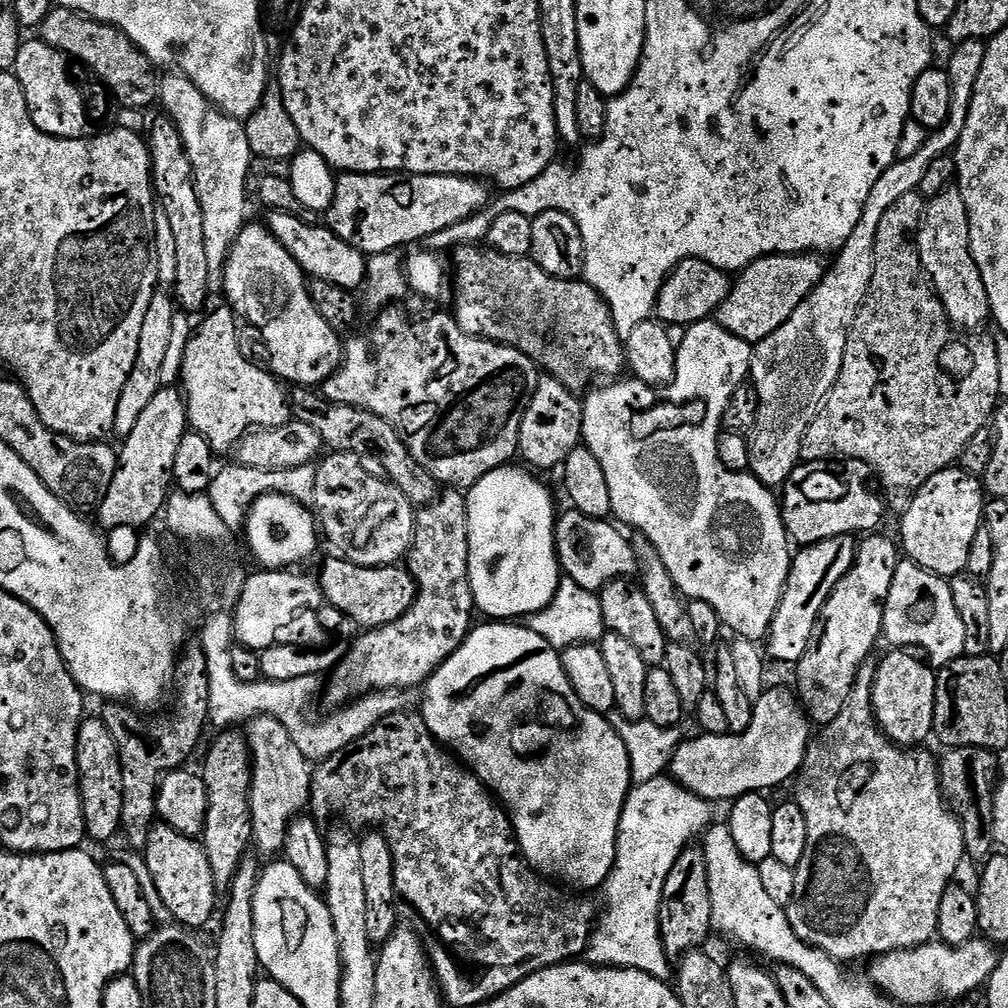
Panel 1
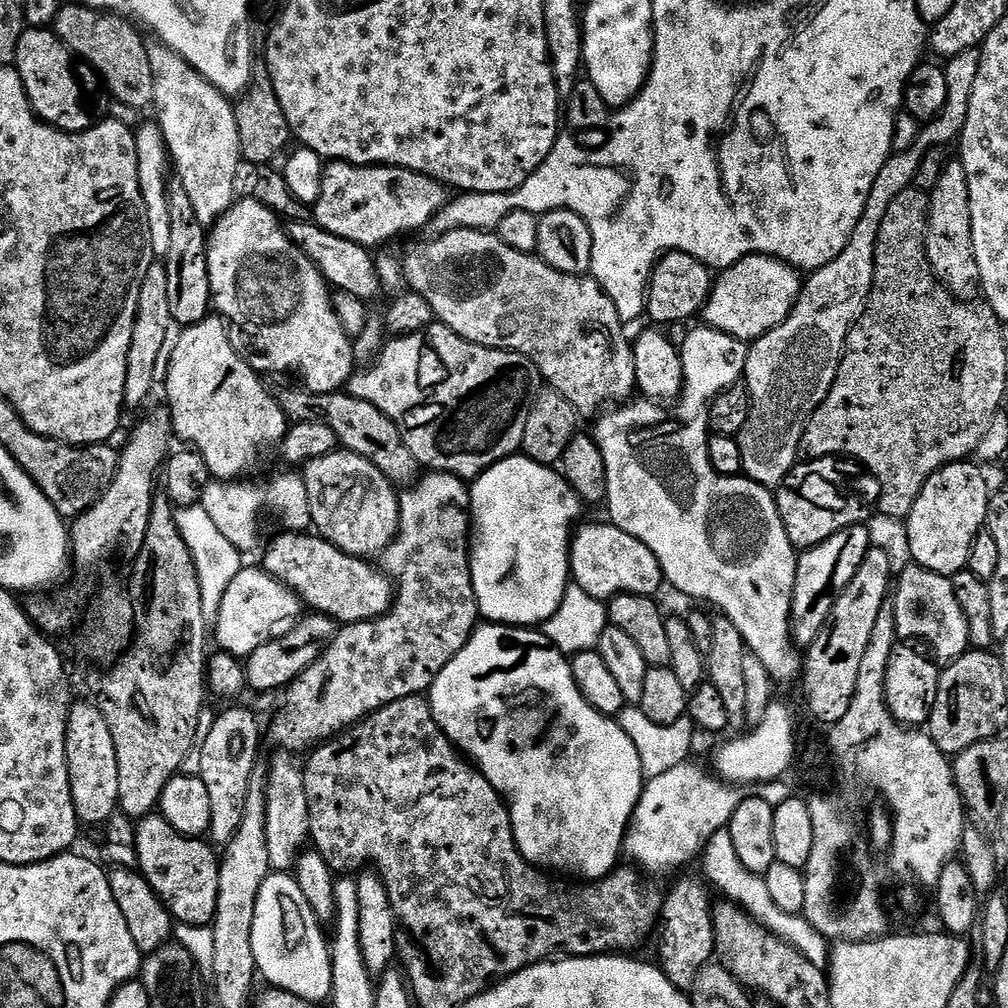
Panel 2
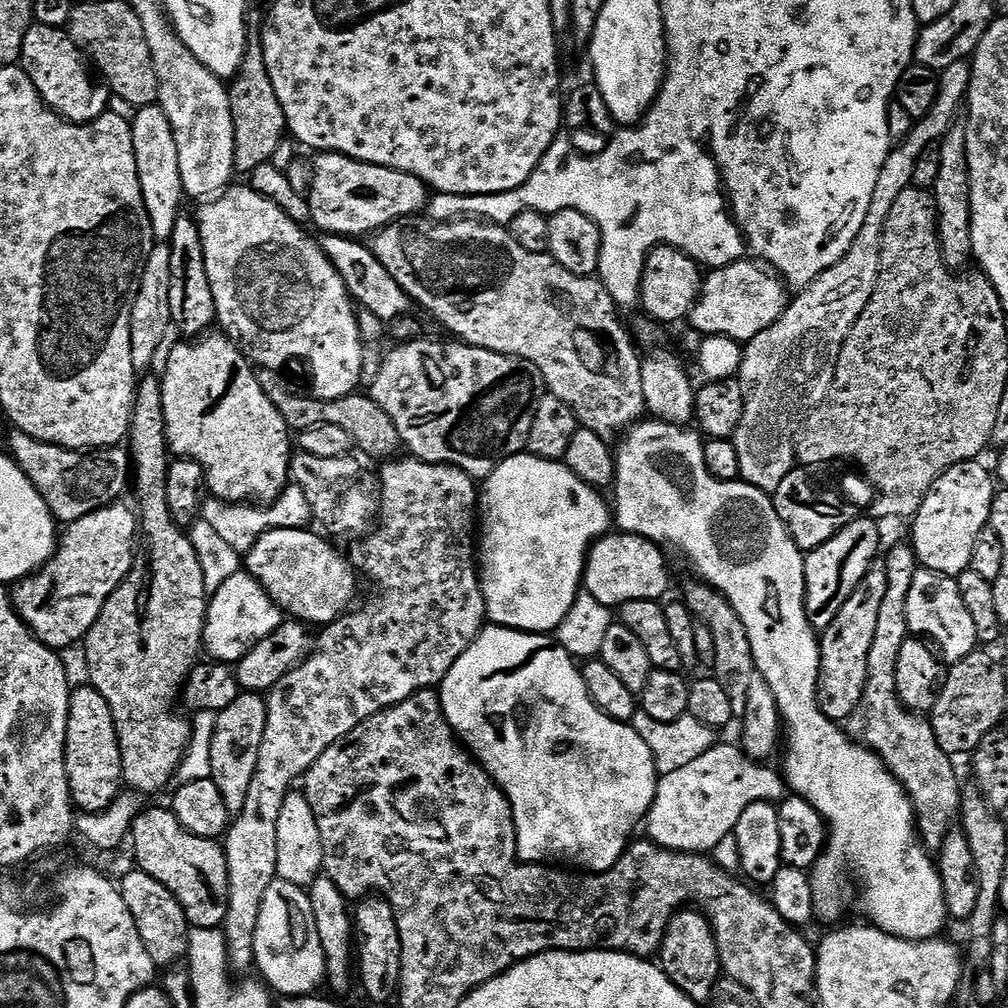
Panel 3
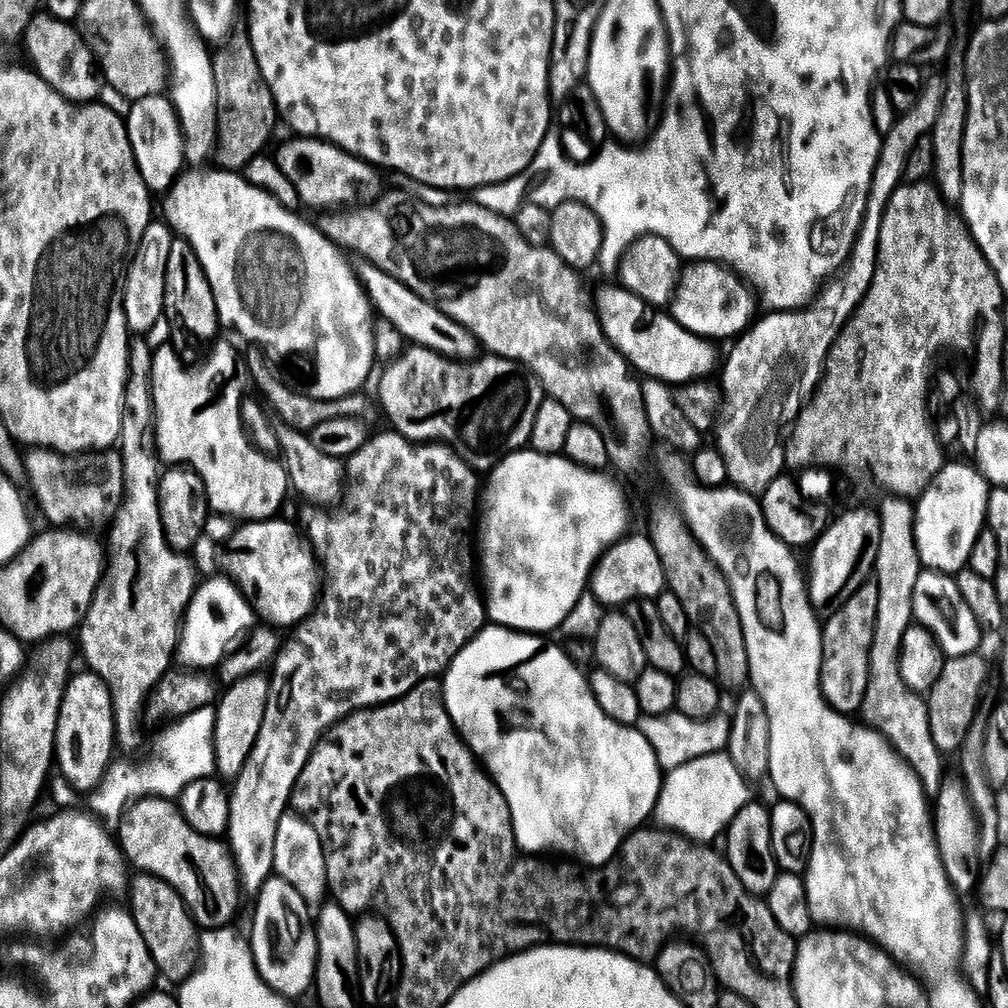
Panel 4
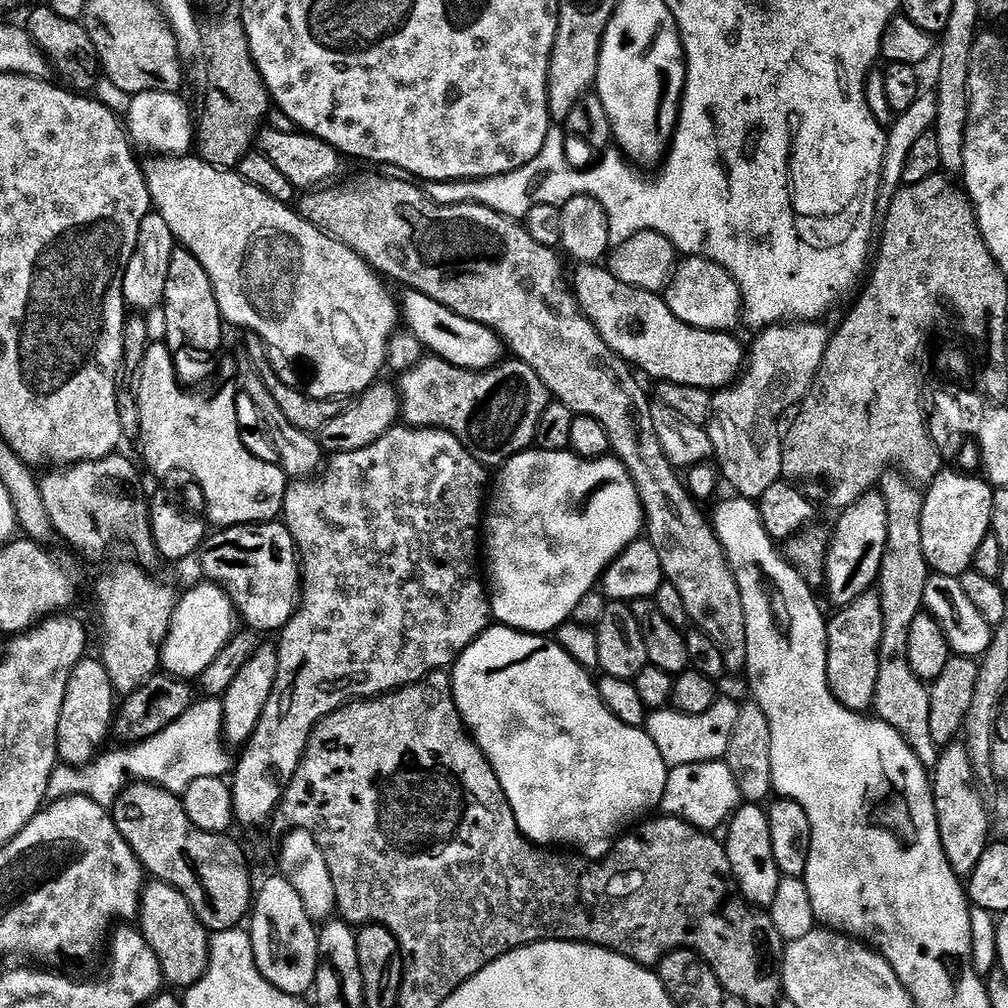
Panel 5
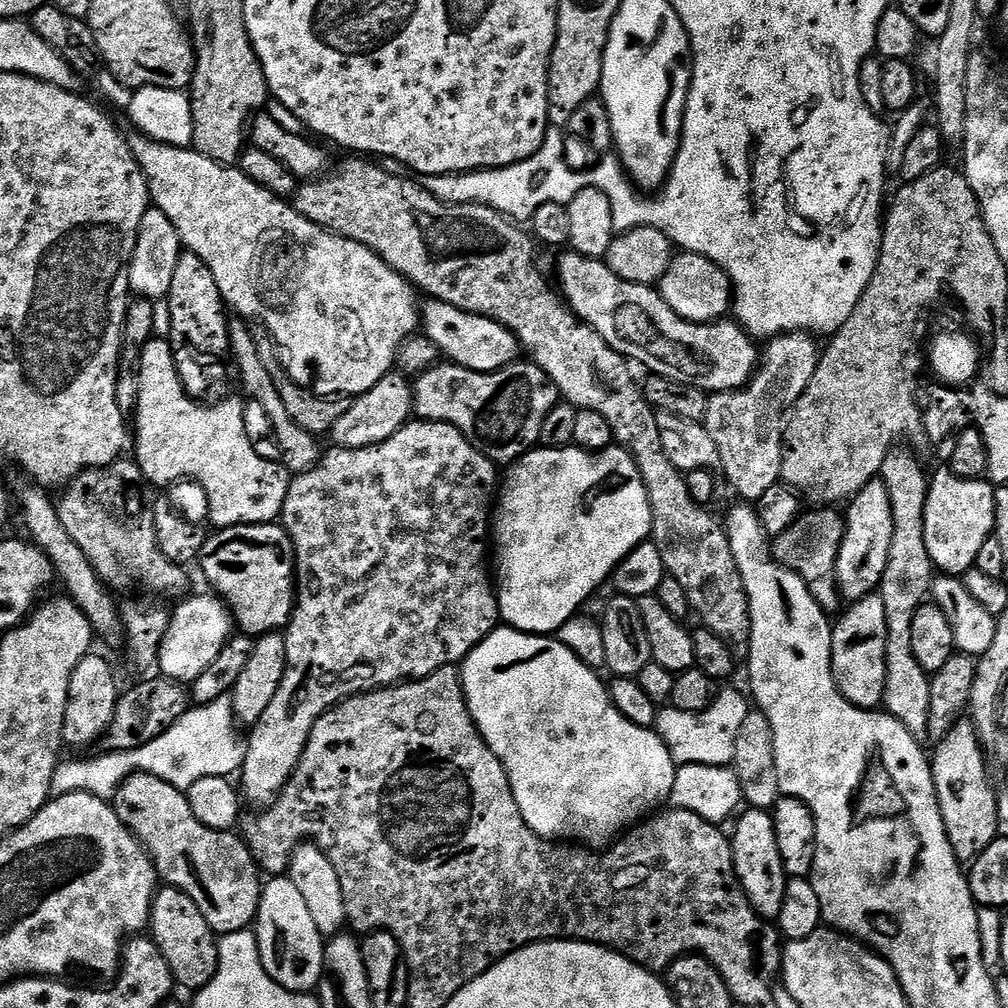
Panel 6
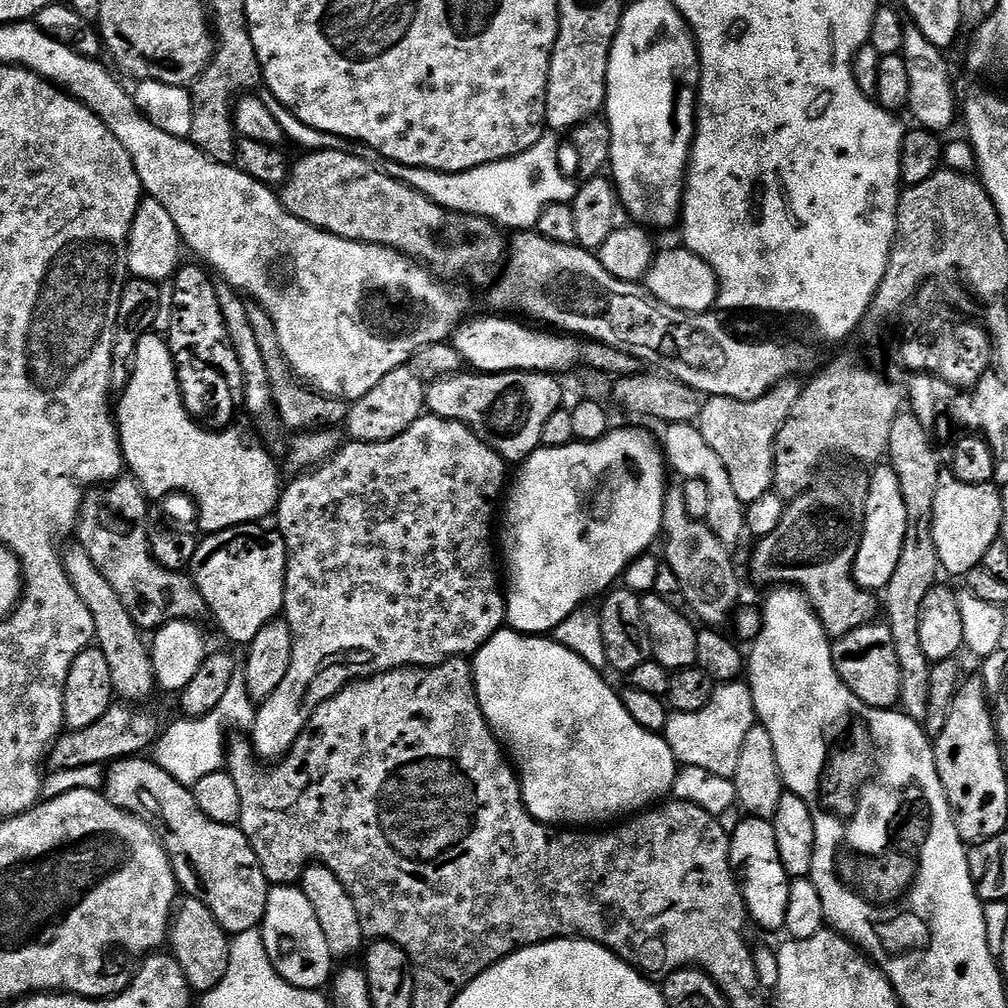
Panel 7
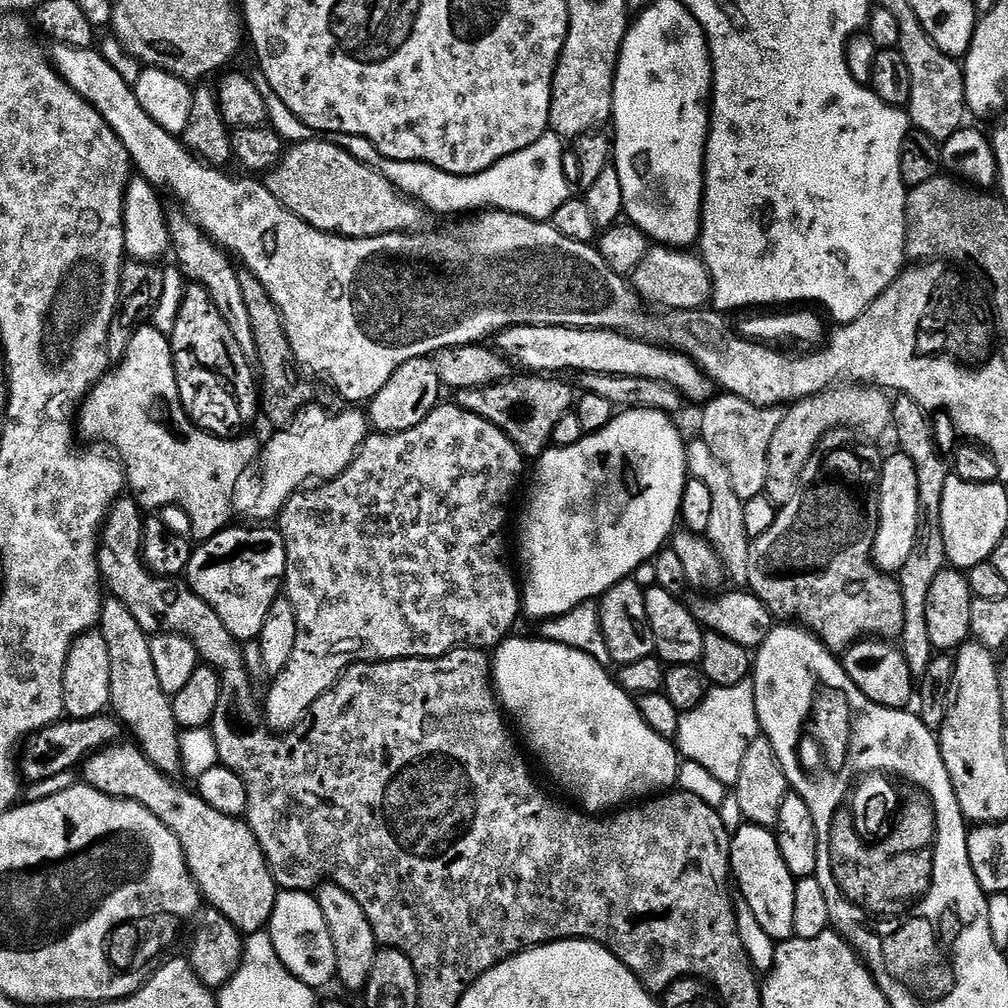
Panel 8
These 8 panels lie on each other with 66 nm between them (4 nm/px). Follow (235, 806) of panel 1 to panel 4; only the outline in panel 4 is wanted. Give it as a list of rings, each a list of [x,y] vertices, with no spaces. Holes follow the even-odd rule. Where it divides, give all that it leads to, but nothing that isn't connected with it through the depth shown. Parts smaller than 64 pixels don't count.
[[[261,674],[244,678],[237,684],[229,684],[225,691],[228,693],[225,696],[223,693],[215,705],[217,724],[213,746],[216,751],[216,772],[225,781],[235,781],[242,774],[254,750],[254,742],[258,742],[258,730],[262,730],[262,722],[266,718],[269,683],[269,677]]]

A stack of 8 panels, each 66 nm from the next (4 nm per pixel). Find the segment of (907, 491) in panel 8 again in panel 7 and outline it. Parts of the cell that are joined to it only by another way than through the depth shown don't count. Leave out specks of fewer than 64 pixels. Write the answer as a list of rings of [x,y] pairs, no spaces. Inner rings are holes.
[[[880,462],[871,469],[868,478],[868,497],[864,511],[864,533],[858,546],[858,554],[852,563],[852,576],[859,588],[868,592],[879,593],[888,587],[890,578],[902,558],[902,546],[906,542],[906,498],[902,498],[902,486],[898,474],[891,463]],[[877,467],[877,468],[876,468]]]

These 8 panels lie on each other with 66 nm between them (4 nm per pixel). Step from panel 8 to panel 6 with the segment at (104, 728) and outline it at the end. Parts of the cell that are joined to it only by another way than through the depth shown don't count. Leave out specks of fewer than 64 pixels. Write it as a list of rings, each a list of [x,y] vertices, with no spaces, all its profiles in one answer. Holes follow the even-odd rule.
[[[167,678],[148,680],[128,693],[121,695],[116,702],[114,718],[108,726],[108,731],[102,737],[109,753],[132,751],[152,742],[166,730],[179,722],[190,709],[190,692],[185,685]]]

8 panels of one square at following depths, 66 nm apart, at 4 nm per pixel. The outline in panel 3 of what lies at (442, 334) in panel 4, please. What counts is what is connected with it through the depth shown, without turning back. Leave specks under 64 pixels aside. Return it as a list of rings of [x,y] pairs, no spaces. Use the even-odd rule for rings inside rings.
[[[324,234],[321,237],[318,240],[320,249],[328,255],[328,261],[342,278],[349,296],[360,308],[370,310],[370,314],[374,314],[385,322],[391,322],[407,314],[408,307],[410,307],[407,294],[402,290],[402,286],[398,286],[398,282],[394,282],[386,266],[378,262],[378,258],[372,253],[367,243],[351,236]]]

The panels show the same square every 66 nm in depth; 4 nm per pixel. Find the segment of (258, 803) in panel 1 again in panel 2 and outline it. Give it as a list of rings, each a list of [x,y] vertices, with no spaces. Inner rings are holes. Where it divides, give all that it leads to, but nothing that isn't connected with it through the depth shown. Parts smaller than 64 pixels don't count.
[[[279,754],[272,760],[272,769],[266,772],[266,851],[270,854],[272,872],[284,874],[295,869],[296,859],[309,843],[308,799],[301,765],[295,764],[293,757]]]

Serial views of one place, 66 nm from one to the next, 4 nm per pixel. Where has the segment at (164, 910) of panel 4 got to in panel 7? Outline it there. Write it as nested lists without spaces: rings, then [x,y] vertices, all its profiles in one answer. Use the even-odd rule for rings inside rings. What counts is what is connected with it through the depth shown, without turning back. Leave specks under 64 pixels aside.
[[[185,895],[175,905],[166,940],[169,945],[172,943],[170,954],[178,962],[193,993],[209,992],[214,990],[214,986],[218,986],[218,982],[222,982],[222,974],[226,974],[226,966],[230,958],[230,936],[216,921],[214,914],[204,905],[203,900]]]

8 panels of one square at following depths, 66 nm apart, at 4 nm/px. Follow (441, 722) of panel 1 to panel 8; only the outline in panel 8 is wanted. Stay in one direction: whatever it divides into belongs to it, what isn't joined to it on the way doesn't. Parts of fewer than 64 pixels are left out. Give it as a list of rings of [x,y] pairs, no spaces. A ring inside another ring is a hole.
[[[509,638],[495,649],[494,655],[490,660],[492,666],[492,683],[496,690],[496,695],[500,701],[500,707],[510,717],[511,723],[520,727],[519,735],[524,735],[523,743],[528,743],[527,751],[540,759],[540,764],[552,775],[552,780],[556,784],[561,784],[574,799],[580,800],[579,807],[588,814],[612,814],[633,802],[643,801],[645,798],[655,797],[657,794],[667,793],[677,787],[680,779],[680,766],[682,757],[673,741],[666,736],[660,736],[642,718],[637,701],[629,696],[610,673],[604,669],[605,665],[601,661],[595,660],[588,653],[571,648],[558,640],[541,638],[541,640],[515,640]]]

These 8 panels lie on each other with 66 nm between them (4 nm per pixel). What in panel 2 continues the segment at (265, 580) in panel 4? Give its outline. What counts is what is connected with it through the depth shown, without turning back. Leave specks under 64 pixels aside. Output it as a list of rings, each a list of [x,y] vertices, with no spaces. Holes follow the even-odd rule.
[[[283,534],[264,552],[262,567],[276,580],[286,585],[300,597],[305,605],[308,604],[313,613],[328,616],[341,625],[357,624],[363,620],[376,620],[392,607],[394,585],[379,567],[371,568],[367,559],[359,556],[347,556],[340,548],[335,548],[328,540],[316,534]]]

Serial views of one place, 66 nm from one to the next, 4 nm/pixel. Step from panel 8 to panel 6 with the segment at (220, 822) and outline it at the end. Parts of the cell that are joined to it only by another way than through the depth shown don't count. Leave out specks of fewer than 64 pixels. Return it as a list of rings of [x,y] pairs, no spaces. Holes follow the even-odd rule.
[[[137,772],[123,783],[114,799],[116,813],[148,852],[157,877],[165,876],[171,887],[183,890],[202,910],[202,918],[213,932],[251,929],[260,909],[262,873],[243,839],[235,831],[219,832],[202,826],[190,810],[187,795],[162,778]]]

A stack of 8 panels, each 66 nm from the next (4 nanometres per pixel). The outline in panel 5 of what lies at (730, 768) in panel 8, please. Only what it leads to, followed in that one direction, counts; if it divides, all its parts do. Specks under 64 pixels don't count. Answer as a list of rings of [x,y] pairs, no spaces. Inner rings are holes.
[[[717,699],[716,705],[706,714],[691,716],[675,710],[656,710],[646,721],[648,736],[658,746],[658,754],[667,762],[669,769],[687,764],[701,764],[711,760],[724,760],[728,755],[730,734],[738,723],[740,704],[737,701]]]

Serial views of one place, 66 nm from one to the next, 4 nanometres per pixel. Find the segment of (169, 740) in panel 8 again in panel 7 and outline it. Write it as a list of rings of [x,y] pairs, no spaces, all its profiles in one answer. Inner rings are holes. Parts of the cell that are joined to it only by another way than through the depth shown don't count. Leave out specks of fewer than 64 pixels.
[[[79,542],[73,543],[73,548],[65,547],[62,555],[64,569],[74,590],[78,590],[82,602],[86,602],[90,610],[90,618],[94,618],[96,631],[94,644],[102,650],[102,654],[106,654],[113,693],[124,702],[148,702],[152,691],[157,691],[158,685],[152,665],[152,653],[146,643],[145,633],[134,622],[134,618],[130,618],[130,610],[122,606],[122,598],[118,598],[118,593],[111,588],[110,582],[102,578],[98,566],[90,562],[90,554],[86,554],[86,550]]]

